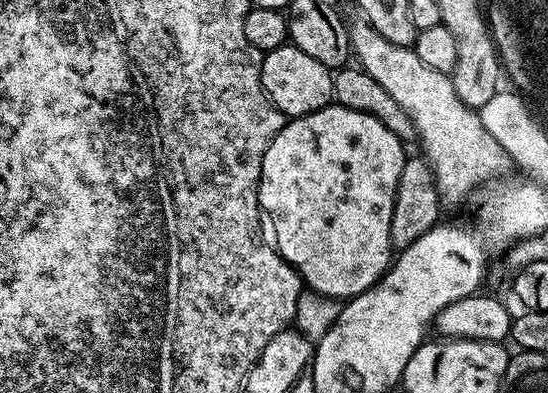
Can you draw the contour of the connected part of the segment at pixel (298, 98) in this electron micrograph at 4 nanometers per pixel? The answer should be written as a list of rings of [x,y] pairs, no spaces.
[[[284,45],[264,52],[261,61],[261,84],[265,90],[265,96],[267,96],[286,117],[315,113],[319,109],[330,106],[335,99],[334,72],[328,67],[319,65],[319,61],[315,61],[315,57],[310,57],[308,53],[303,53],[303,49],[292,45]]]

